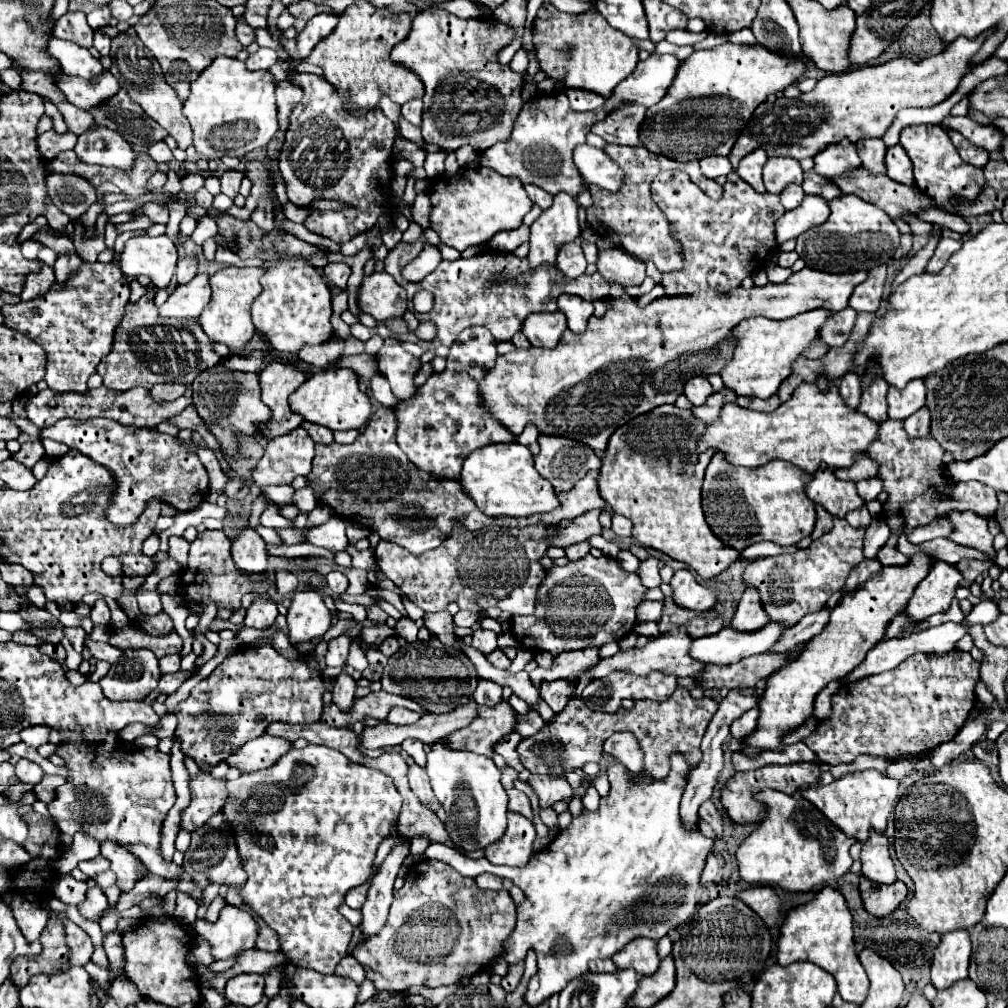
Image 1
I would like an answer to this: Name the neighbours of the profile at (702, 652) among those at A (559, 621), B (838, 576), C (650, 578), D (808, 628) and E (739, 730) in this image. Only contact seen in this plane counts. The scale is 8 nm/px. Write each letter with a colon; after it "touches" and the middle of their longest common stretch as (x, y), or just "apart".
A: apart
B: touches (779, 623)
C: apart
D: touches (779, 639)
E: apart

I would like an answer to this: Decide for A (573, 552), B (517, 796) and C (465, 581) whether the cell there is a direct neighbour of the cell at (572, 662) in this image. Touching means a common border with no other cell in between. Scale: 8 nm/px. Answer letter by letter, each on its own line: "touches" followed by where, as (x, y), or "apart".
A: apart
B: apart
C: apart

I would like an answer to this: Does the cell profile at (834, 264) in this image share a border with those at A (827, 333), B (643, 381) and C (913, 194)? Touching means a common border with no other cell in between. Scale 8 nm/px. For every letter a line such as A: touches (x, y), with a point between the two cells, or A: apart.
A: apart
B: touches (834, 272)
C: touches (870, 203)

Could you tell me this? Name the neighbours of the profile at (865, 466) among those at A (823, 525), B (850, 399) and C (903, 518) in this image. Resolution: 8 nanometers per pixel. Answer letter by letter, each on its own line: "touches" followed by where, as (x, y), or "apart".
A: apart
B: apart
C: touches (875, 462)

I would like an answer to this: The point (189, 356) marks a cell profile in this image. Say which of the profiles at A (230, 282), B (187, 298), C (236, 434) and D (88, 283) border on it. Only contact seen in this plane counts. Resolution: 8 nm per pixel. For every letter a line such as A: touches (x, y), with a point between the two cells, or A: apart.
A: touches (204, 332)
B: touches (173, 317)
C: touches (204, 369)
D: touches (112, 336)

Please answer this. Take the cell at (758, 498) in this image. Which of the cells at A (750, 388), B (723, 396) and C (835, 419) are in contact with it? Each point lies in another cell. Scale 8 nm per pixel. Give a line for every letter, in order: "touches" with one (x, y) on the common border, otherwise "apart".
A: apart
B: apart
C: touches (763, 464)

